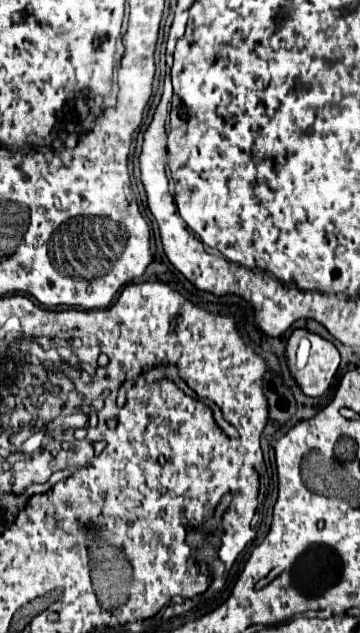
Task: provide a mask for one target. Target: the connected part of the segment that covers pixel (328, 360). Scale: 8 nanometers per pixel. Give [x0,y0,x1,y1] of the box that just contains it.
[287,330,339,396]

